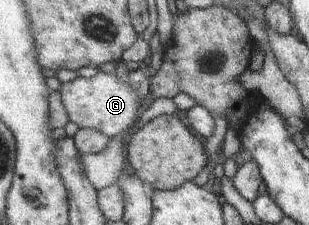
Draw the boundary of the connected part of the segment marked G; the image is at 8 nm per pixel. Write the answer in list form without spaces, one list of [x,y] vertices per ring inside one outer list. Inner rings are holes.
[[[98,73],[92,78],[78,78],[64,84],[59,95],[69,114],[69,120],[79,128],[98,129],[110,138],[129,131],[140,120],[144,105],[138,101],[137,87],[128,83],[126,78],[117,78],[107,73]]]

